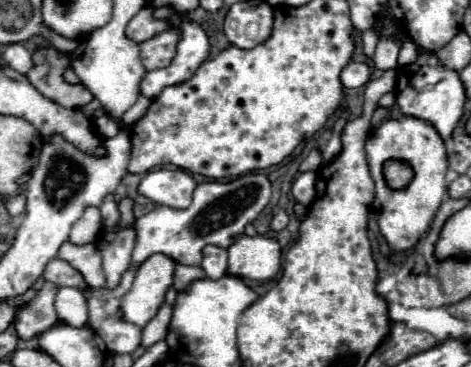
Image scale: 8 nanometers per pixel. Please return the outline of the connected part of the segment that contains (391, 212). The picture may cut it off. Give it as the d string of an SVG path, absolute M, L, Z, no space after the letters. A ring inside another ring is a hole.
M402 116L400 120L386 120L376 128L366 142L366 158L370 166L370 174L376 184L376 200L374 200L374 212L380 226L382 236L386 238L388 246L394 252L406 252L410 250L420 236L430 228L430 222L438 210L438 206L444 200L446 194L446 170L448 170L448 158L446 148L438 132L430 128L430 124L422 120L414 120L410 116ZM388 160L400 160L412 166L414 178L412 182L402 190L392 190L384 180L384 164Z

